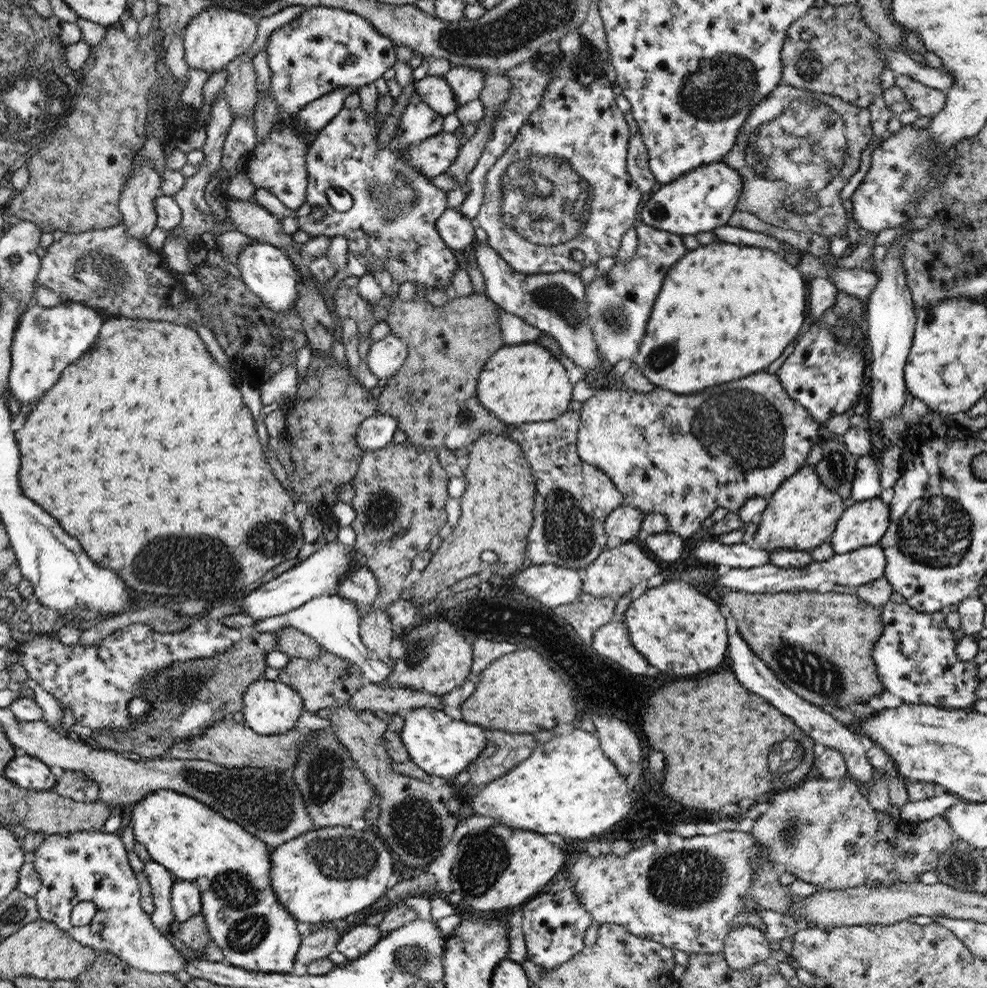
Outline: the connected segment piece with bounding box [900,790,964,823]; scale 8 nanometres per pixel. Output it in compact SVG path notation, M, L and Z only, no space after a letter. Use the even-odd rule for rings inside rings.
M947 790L943 791L942 795L936 795L934 798L916 800L915 802L909 800L906 805L902 806L900 819L912 823L928 821L933 817L944 814L960 801L964 802L961 798L949 794Z

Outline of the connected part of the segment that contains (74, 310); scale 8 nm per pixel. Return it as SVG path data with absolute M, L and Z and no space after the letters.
M68 302L54 308L31 304L20 318L11 346L10 384L7 390L21 404L44 396L44 392L58 382L60 372L76 362L76 358L80 358L94 344L105 322L106 316L82 303Z

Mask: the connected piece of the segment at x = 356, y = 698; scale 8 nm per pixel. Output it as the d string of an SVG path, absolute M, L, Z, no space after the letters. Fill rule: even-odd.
M370 682L363 683L346 703L353 710L384 710L390 714L396 713L400 708L443 707L443 700L437 694L411 688L383 688Z

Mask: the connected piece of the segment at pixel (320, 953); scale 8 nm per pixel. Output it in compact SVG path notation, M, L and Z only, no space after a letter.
M334 927L319 928L304 937L303 944L299 946L298 964L310 964L312 961L326 958L339 941L341 935Z

